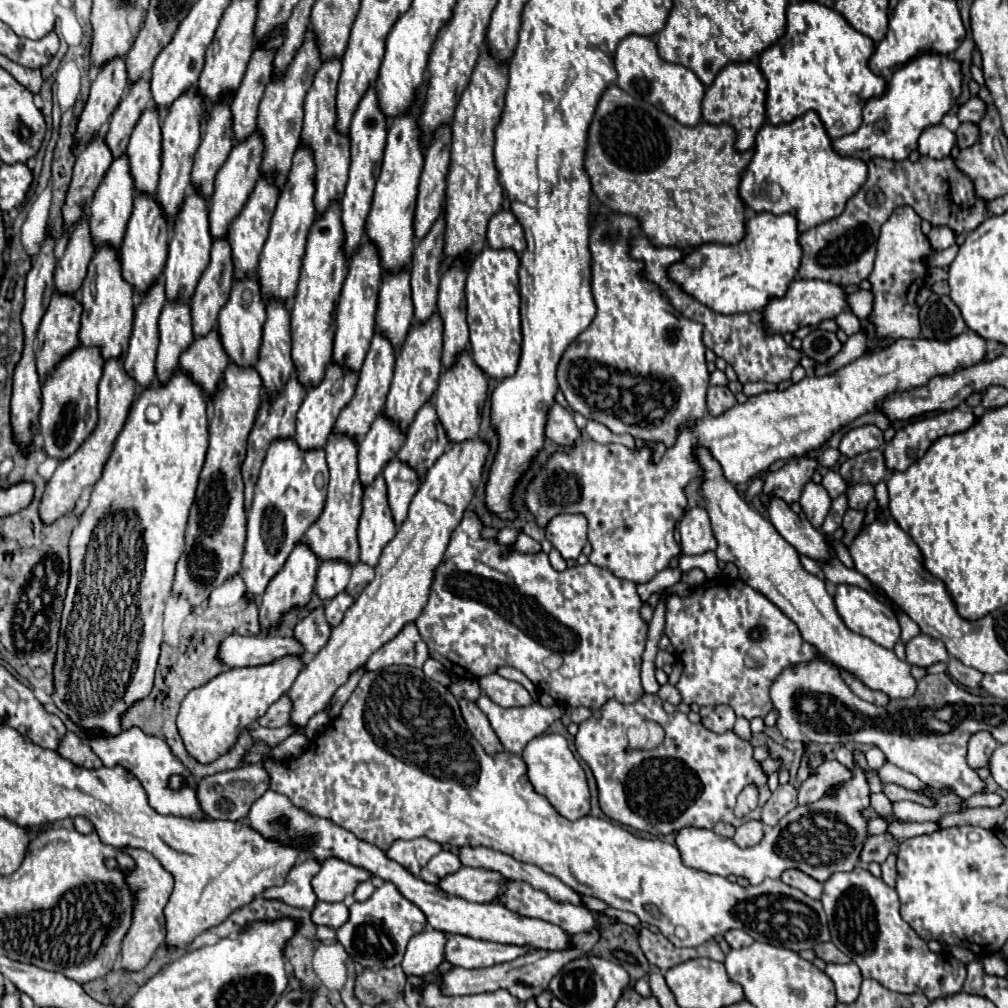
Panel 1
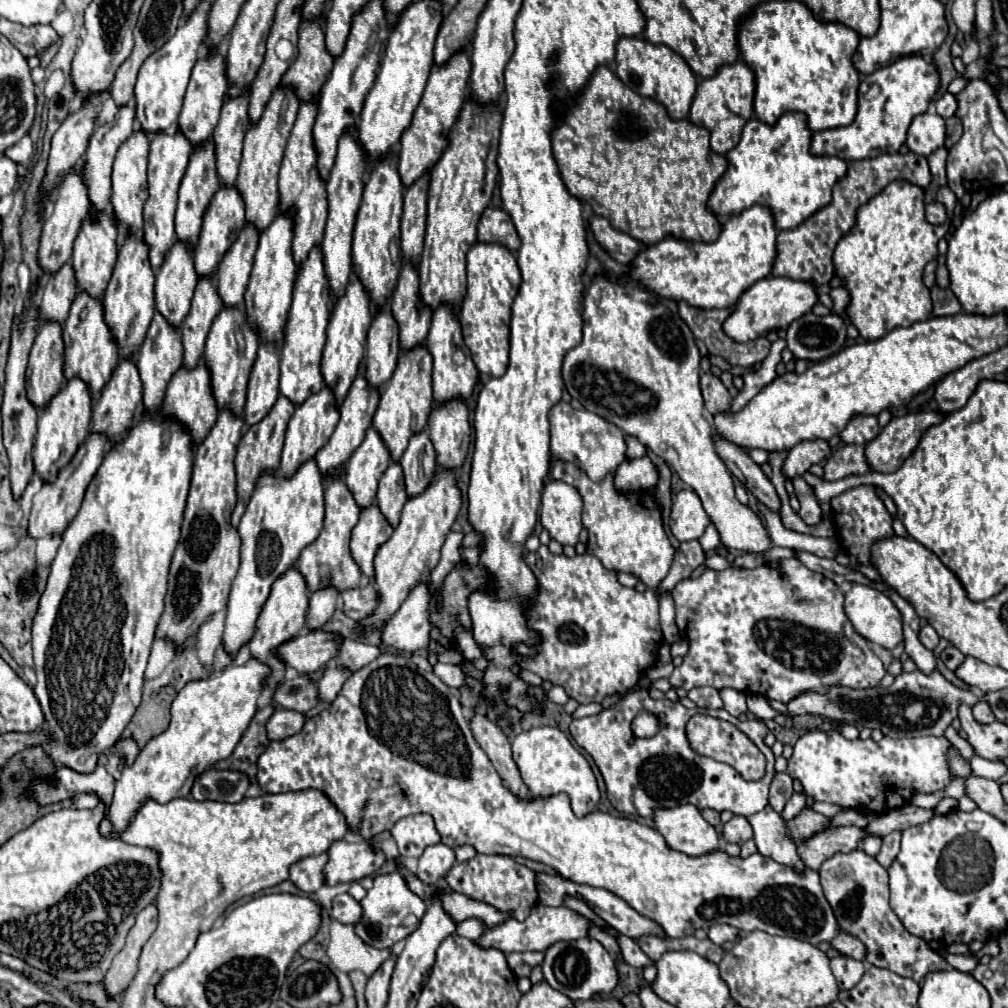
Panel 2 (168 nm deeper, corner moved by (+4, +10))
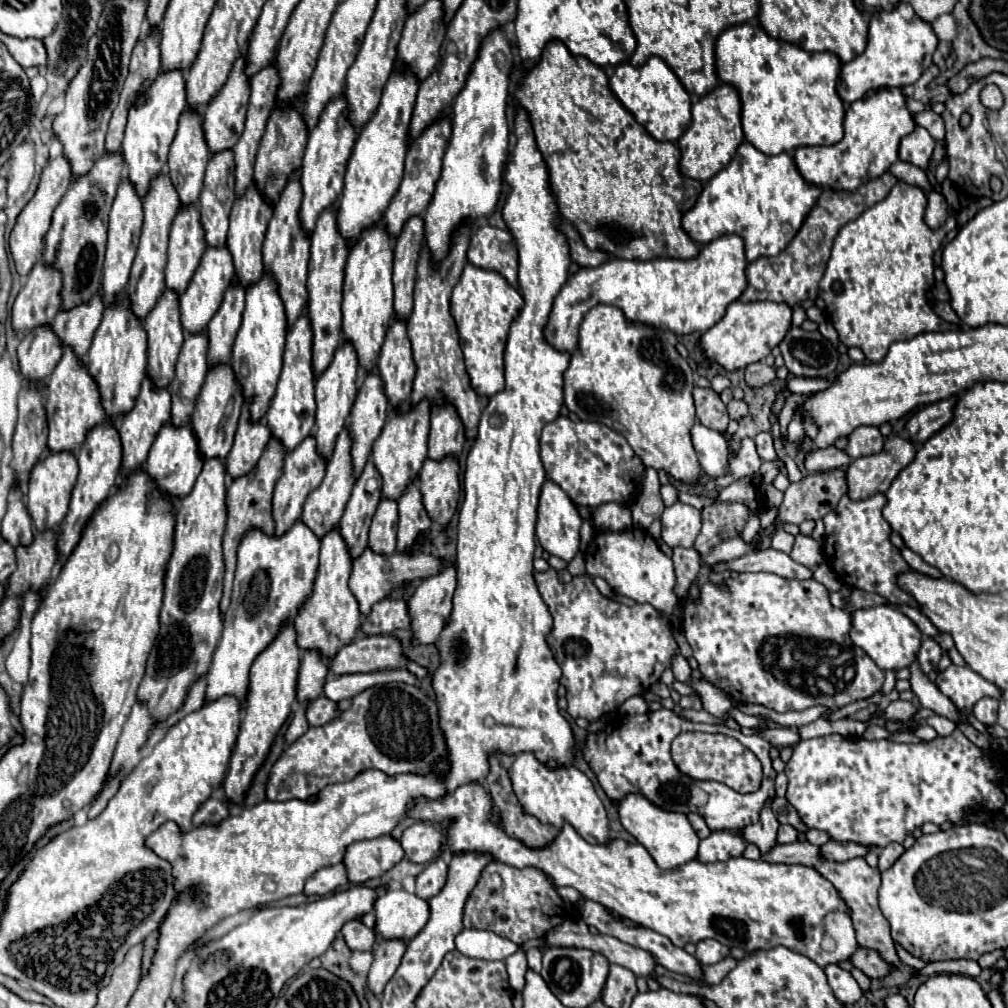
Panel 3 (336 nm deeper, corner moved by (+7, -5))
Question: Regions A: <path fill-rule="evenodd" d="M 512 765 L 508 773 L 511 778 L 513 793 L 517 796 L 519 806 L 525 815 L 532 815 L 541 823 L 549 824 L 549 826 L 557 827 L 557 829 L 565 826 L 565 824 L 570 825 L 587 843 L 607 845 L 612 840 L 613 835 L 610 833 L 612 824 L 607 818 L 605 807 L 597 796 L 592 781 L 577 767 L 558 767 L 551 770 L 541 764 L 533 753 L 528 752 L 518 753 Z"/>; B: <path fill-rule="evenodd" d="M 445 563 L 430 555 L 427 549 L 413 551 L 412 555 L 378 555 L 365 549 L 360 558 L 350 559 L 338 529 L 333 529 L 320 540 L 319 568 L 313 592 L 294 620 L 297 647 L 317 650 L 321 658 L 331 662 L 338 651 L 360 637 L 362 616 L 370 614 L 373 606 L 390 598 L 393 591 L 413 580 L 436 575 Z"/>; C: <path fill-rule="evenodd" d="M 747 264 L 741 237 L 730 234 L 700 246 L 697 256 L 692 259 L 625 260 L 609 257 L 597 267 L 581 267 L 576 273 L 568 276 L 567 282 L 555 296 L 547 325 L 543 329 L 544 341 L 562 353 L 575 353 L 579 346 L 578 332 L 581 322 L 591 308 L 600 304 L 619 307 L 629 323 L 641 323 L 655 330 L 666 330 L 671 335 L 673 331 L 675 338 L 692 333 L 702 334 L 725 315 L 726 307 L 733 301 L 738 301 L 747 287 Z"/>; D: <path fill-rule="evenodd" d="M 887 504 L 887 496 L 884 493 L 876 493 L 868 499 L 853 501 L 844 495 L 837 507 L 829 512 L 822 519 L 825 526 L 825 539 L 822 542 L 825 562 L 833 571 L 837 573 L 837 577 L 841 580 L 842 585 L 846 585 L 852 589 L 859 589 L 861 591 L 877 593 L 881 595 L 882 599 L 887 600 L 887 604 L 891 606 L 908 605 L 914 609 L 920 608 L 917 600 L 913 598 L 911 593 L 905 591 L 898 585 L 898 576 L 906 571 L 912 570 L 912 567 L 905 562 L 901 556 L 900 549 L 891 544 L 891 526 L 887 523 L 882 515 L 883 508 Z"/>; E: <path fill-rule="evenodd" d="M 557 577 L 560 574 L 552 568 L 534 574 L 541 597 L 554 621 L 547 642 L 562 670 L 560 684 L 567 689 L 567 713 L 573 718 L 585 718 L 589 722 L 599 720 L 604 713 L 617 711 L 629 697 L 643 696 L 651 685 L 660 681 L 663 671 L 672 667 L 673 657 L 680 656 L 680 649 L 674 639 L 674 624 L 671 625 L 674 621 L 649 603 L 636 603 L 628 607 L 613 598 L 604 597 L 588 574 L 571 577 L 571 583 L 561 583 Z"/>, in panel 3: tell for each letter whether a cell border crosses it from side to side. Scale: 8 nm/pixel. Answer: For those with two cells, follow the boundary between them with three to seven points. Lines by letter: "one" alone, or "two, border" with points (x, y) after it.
A: one
B: two, border (352, 560), (347, 585), (358, 604), (358, 611), (362, 615)
C: one
D: one
E: one

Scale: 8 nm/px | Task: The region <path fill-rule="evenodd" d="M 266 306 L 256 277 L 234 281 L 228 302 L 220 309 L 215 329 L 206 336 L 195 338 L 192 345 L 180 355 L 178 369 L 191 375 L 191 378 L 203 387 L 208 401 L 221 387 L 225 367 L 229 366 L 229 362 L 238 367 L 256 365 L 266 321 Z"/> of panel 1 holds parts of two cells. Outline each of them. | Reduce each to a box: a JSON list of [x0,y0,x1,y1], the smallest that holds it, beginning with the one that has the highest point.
[[215,277,267,367],[179,329,230,401]]

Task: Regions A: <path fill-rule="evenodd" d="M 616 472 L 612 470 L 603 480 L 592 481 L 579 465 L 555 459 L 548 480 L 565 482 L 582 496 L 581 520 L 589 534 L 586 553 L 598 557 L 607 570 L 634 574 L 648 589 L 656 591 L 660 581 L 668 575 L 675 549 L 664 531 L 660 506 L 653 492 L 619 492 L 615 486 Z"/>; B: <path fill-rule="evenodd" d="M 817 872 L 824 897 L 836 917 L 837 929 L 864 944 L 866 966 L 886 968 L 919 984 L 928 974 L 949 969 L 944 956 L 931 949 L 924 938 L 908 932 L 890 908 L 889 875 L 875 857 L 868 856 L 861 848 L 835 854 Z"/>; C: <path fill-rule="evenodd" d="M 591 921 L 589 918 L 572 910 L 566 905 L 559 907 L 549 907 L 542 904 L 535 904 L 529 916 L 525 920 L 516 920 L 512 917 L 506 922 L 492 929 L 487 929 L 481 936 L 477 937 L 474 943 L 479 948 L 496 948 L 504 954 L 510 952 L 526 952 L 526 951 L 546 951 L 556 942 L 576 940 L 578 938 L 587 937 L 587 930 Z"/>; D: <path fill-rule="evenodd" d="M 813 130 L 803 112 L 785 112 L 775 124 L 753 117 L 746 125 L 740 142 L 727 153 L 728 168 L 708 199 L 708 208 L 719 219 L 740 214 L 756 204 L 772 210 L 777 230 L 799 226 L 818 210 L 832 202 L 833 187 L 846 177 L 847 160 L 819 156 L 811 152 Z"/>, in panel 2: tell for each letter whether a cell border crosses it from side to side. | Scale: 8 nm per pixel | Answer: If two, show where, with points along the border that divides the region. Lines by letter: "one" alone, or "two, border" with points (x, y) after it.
A: one
B: one
C: one
D: one

